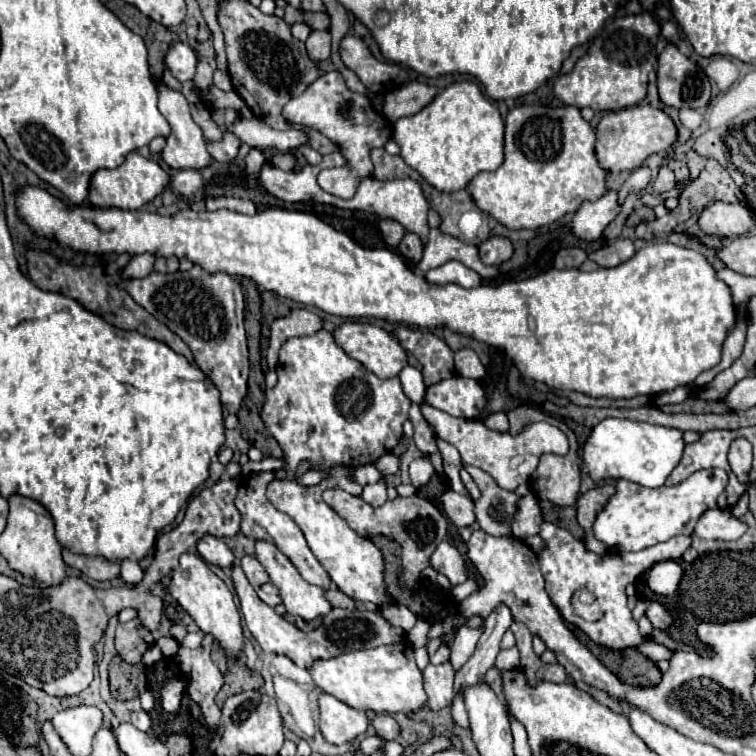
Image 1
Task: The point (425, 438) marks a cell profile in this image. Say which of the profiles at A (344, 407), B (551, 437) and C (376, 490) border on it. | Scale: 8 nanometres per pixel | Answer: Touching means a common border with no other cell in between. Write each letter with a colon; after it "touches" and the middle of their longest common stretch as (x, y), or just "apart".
A: touches (408, 410)
B: touches (428, 421)
C: apart

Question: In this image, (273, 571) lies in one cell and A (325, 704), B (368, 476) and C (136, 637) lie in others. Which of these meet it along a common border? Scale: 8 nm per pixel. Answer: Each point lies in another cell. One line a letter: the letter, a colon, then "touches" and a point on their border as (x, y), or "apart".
A: apart
B: apart
C: apart

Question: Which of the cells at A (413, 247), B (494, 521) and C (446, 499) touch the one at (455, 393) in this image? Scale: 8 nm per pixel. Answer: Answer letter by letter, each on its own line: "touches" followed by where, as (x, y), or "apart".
A: apart
B: apart
C: apart

